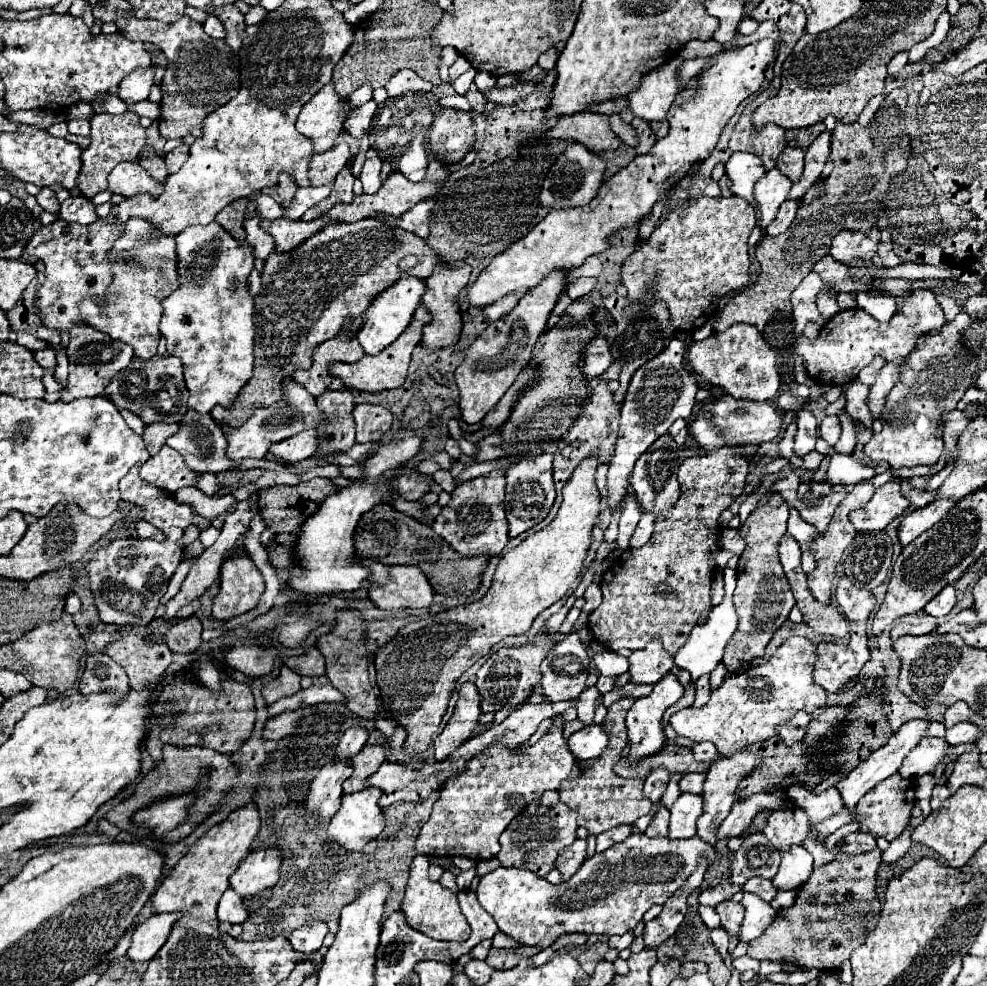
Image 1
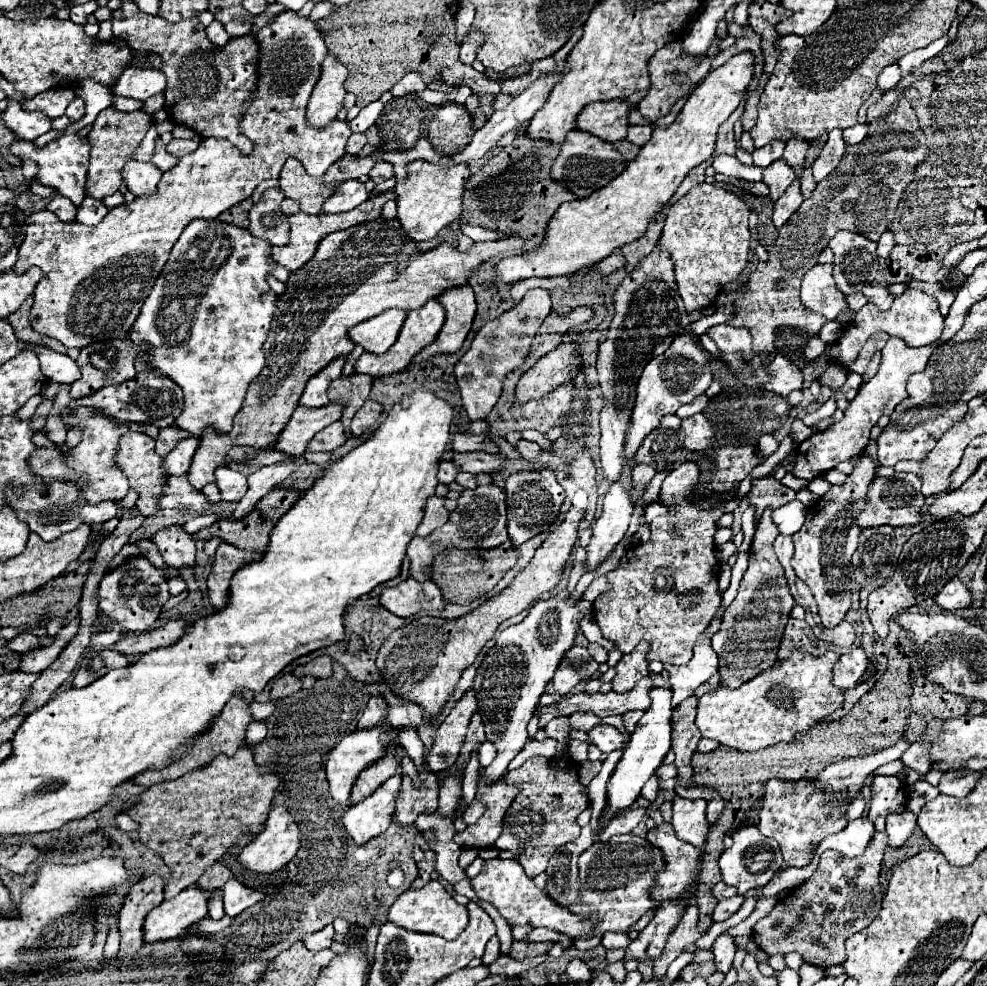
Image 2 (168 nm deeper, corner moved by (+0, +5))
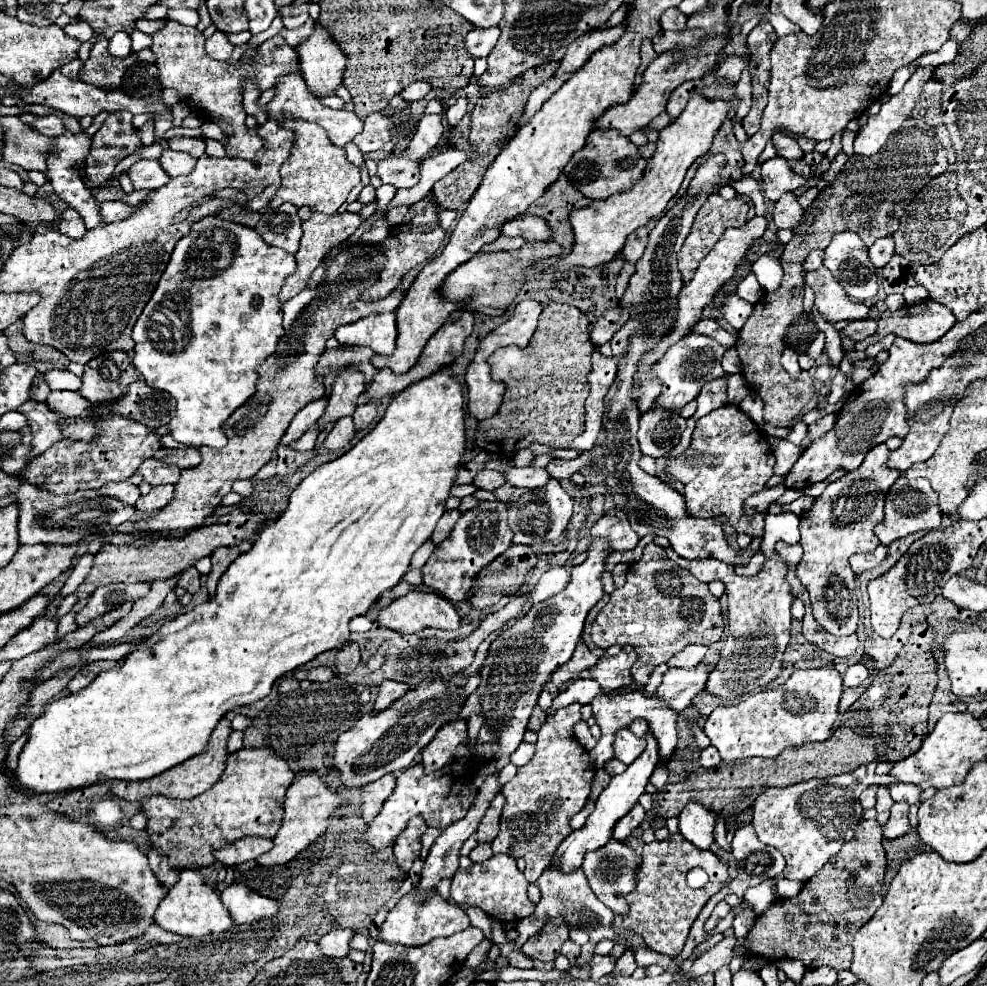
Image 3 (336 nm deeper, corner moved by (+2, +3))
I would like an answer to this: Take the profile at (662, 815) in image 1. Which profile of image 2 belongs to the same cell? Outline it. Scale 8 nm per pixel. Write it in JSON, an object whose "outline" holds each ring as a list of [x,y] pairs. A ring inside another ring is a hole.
{"outline":[[[670,823],[654,827],[652,831],[648,831],[646,839],[662,851],[662,857],[666,863],[664,869],[656,875],[656,885],[650,889],[650,897],[654,899],[654,909],[658,909],[664,901],[672,901],[672,899],[682,901],[686,907],[694,905],[696,903],[694,895],[696,895],[696,885],[698,885],[698,873],[700,873],[700,865],[698,865],[700,851],[698,851],[698,847],[680,841]]]}

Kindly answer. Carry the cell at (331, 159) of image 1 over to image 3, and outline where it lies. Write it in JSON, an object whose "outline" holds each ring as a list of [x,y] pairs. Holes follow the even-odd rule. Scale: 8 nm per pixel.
{"outline":[[[372,113],[366,117],[364,121],[364,131],[360,135],[354,137],[356,147],[362,153],[370,153],[370,151],[378,151],[382,149],[388,139],[390,139],[390,129],[392,129],[392,121],[382,117],[380,113]]]}

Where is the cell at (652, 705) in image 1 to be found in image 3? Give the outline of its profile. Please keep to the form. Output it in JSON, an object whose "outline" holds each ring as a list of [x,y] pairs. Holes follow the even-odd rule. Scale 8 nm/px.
{"outline":[[[648,731],[648,733],[644,735],[644,739],[646,739],[646,743],[648,743],[646,749],[644,749],[644,753],[642,753],[634,763],[630,763],[622,775],[614,775],[614,777],[612,777],[612,781],[608,783],[608,787],[606,787],[606,789],[602,791],[602,795],[598,797],[596,809],[590,813],[586,825],[584,825],[582,829],[572,831],[572,833],[560,843],[560,847],[558,847],[556,855],[554,855],[554,861],[552,861],[552,863],[558,863],[558,865],[562,867],[562,871],[572,871],[572,869],[580,867],[586,851],[594,851],[594,849],[604,847],[604,845],[610,841],[610,837],[612,837],[612,829],[614,829],[616,821],[618,821],[620,817],[624,817],[624,815],[636,805],[638,797],[644,793],[646,783],[650,781],[650,775],[652,775],[654,767],[656,767],[658,761],[660,761],[658,741],[656,741],[654,733]]]}

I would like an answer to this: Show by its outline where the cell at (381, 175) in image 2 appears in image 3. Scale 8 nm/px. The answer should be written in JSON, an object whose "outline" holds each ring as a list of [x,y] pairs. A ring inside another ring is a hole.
{"outline":[[[388,159],[378,163],[378,177],[382,183],[390,183],[394,187],[412,187],[418,183],[418,163],[404,159]]]}

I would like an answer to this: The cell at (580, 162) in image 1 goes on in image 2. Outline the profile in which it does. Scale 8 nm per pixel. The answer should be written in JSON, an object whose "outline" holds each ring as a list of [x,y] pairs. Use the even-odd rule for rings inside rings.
{"outline":[[[570,131],[566,141],[562,143],[558,159],[552,165],[552,177],[556,181],[562,181],[576,197],[584,199],[596,189],[608,185],[614,177],[618,177],[626,169],[626,165],[628,161],[618,153],[612,143],[606,143],[586,131]]]}

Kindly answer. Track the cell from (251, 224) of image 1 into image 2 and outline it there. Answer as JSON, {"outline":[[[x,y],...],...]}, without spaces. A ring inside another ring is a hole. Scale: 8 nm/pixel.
{"outline":[[[268,189],[264,191],[260,203],[256,203],[250,209],[250,233],[254,233],[260,239],[270,241],[272,245],[286,245],[290,223],[288,215],[280,211],[280,203],[286,199],[286,195],[280,189]]]}

